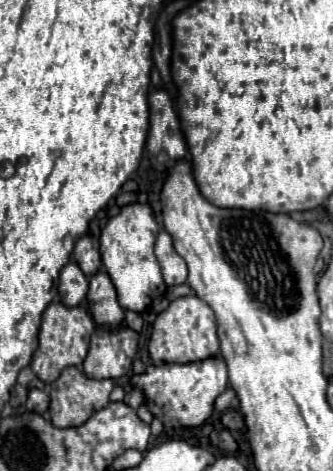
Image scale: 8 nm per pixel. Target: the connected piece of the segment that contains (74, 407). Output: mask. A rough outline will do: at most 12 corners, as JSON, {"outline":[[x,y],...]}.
{"outline":[[67,367],[51,385],[55,427],[79,427],[109,405],[111,379]]}

